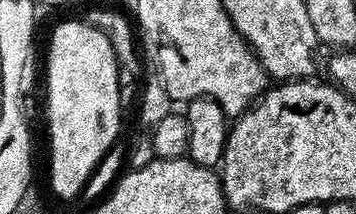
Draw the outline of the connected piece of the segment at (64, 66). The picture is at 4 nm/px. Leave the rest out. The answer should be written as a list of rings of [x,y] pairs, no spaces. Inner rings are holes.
[[[84,20],[78,22],[61,22],[53,30],[53,35],[49,38],[49,115],[45,118],[45,134],[49,137],[49,182],[53,185],[53,190],[61,198],[69,198],[85,182],[85,177],[89,174],[89,169],[97,162],[97,157],[108,148],[113,142],[113,137],[117,134],[117,129],[121,126],[121,93],[119,92],[119,76],[117,75],[119,63],[116,52],[113,51],[112,44],[103,31],[89,26]]]

